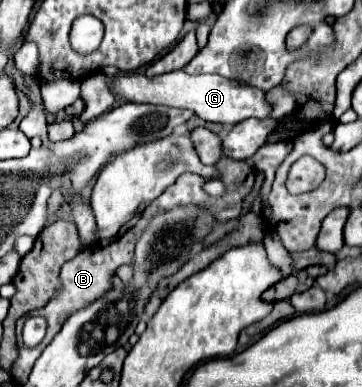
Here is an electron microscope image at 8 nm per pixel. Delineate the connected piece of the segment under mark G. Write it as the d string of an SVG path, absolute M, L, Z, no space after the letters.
M182 70L168 72L156 78L148 78L142 74L122 74L114 78L112 92L130 100L130 102L144 102L144 104L160 104L172 108L192 110L206 122L220 122L220 124L238 124L246 118L268 118L270 104L264 98L264 92L252 86L244 86L240 82L232 82L218 74L186 74Z

